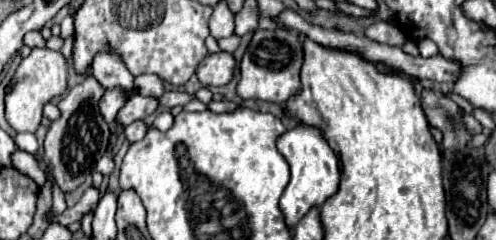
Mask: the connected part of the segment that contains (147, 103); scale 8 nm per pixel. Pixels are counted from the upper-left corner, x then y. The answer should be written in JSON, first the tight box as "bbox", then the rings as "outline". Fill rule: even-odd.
{"bbox":[117,94,159,126],"outline":[[[133,94],[127,104],[121,108],[121,112],[117,114],[117,122],[121,122],[123,126],[135,122],[135,120],[143,120],[145,116],[153,114],[159,106],[159,100],[153,96],[141,96],[141,94]]]}

